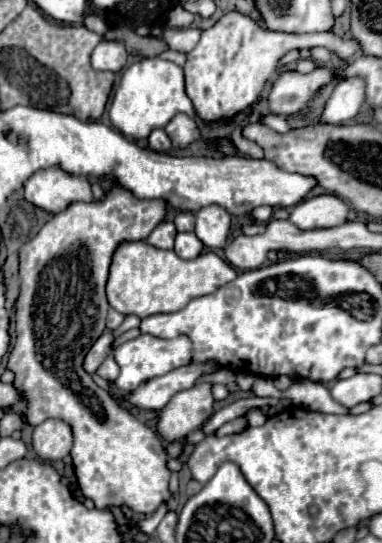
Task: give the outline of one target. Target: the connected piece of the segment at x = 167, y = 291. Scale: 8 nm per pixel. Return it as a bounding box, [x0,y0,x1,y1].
[106,241,236,319]

